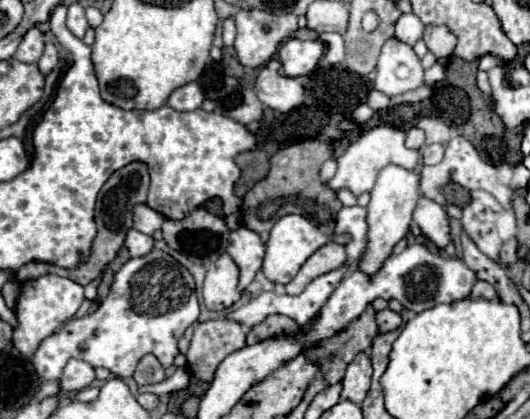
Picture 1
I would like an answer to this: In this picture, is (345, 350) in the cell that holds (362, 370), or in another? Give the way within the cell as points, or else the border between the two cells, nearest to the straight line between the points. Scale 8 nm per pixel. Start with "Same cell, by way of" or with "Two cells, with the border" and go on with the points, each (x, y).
Two cells, with the border (342, 382), (348, 365), (356, 358), (356, 355), (358, 355), (358, 353), (361, 352), (368, 352)

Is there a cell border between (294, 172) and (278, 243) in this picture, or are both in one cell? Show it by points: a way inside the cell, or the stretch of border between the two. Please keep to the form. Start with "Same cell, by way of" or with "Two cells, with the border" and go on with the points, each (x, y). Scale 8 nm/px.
Two cells, with the border (265, 242), (269, 239), (270, 231), (276, 224), (276, 221), (291, 214), (306, 217), (310, 223), (321, 229), (322, 233), (325, 233), (331, 240)

